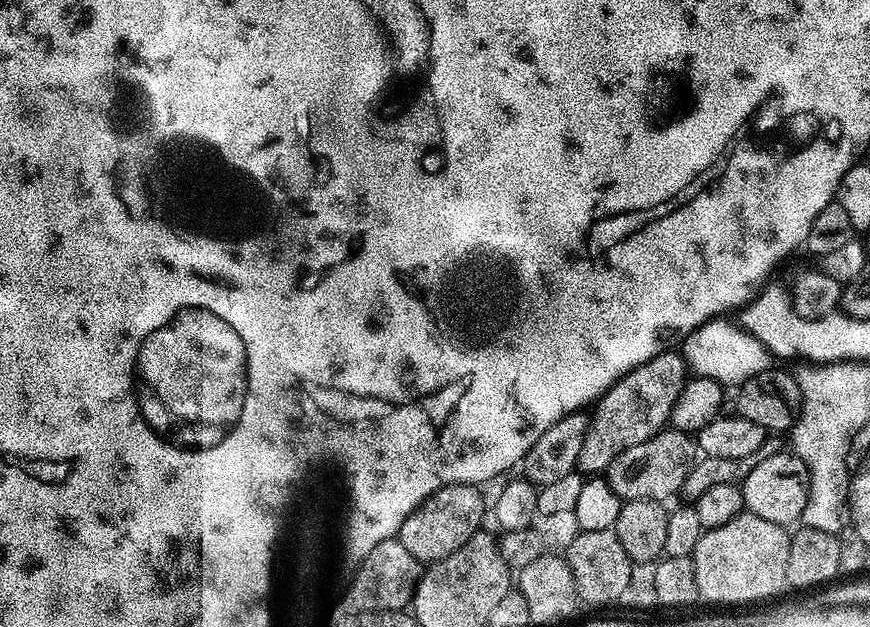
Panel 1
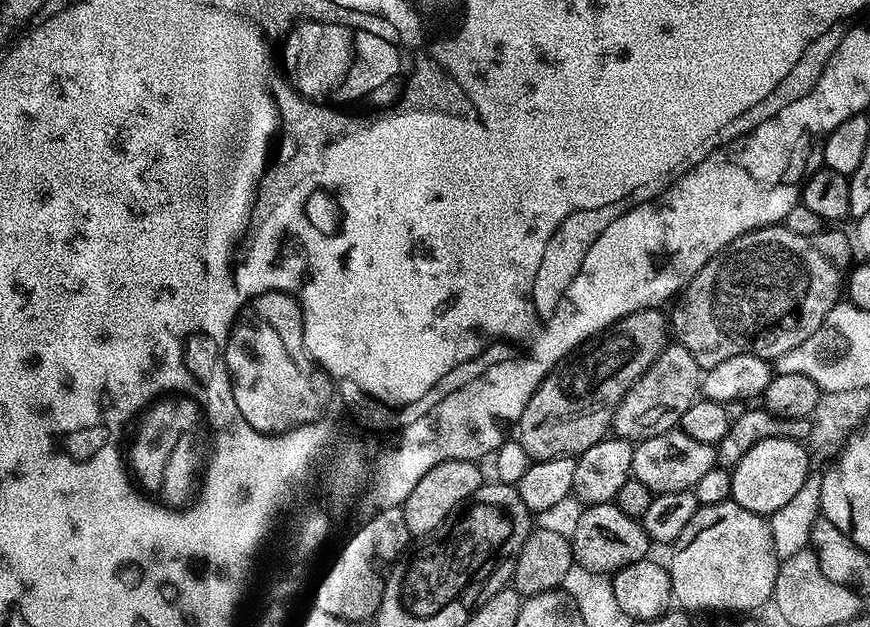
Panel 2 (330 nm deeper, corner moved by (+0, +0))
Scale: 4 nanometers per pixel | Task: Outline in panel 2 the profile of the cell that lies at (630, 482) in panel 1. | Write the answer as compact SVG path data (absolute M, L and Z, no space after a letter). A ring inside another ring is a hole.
M673 430L654 434L635 445L632 476L640 482L646 482L646 486L654 494L692 490L708 471L717 467L717 464L717 445L698 442L690 438L690 434Z

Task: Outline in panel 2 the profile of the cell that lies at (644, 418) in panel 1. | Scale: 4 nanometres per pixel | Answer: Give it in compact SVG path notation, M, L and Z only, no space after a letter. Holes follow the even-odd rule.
M679 342L669 343L664 353L654 361L642 378L638 378L638 382L620 403L613 420L615 435L639 442L654 434L671 432L701 392L702 370L698 362L694 362L694 354L690 354L690 350L686 350Z

